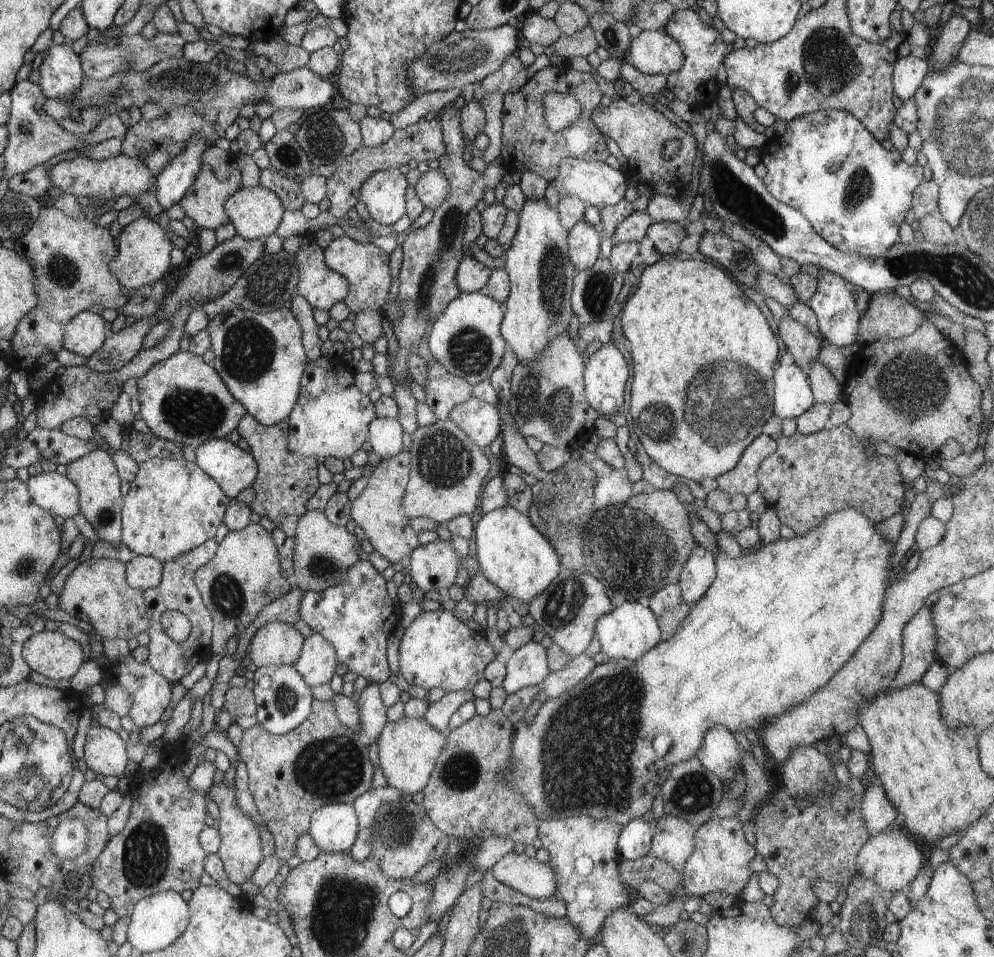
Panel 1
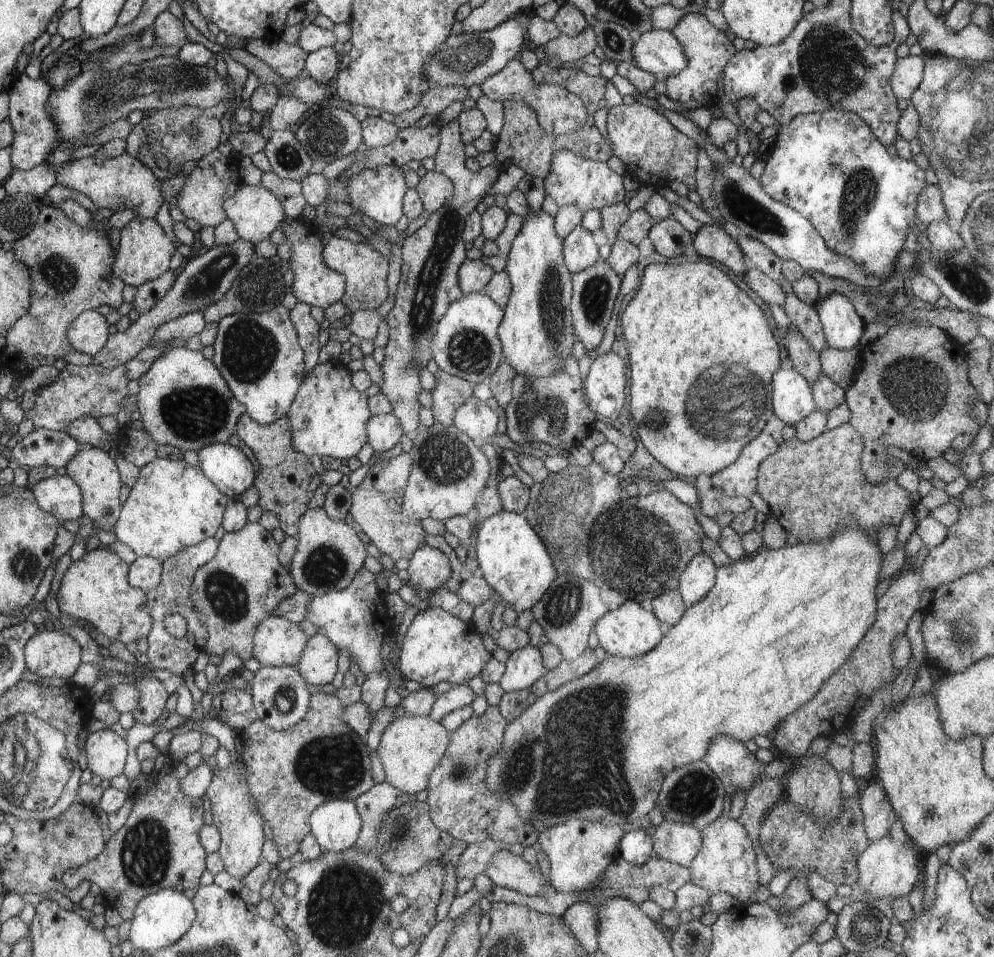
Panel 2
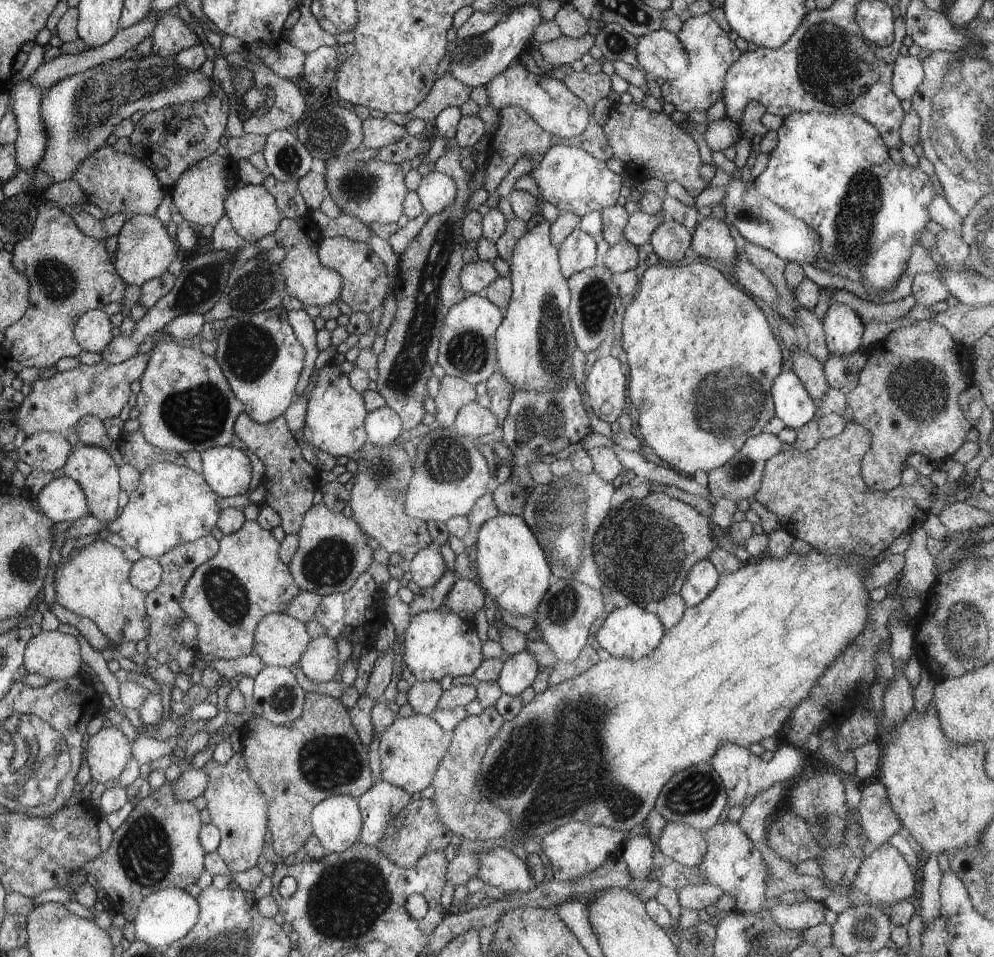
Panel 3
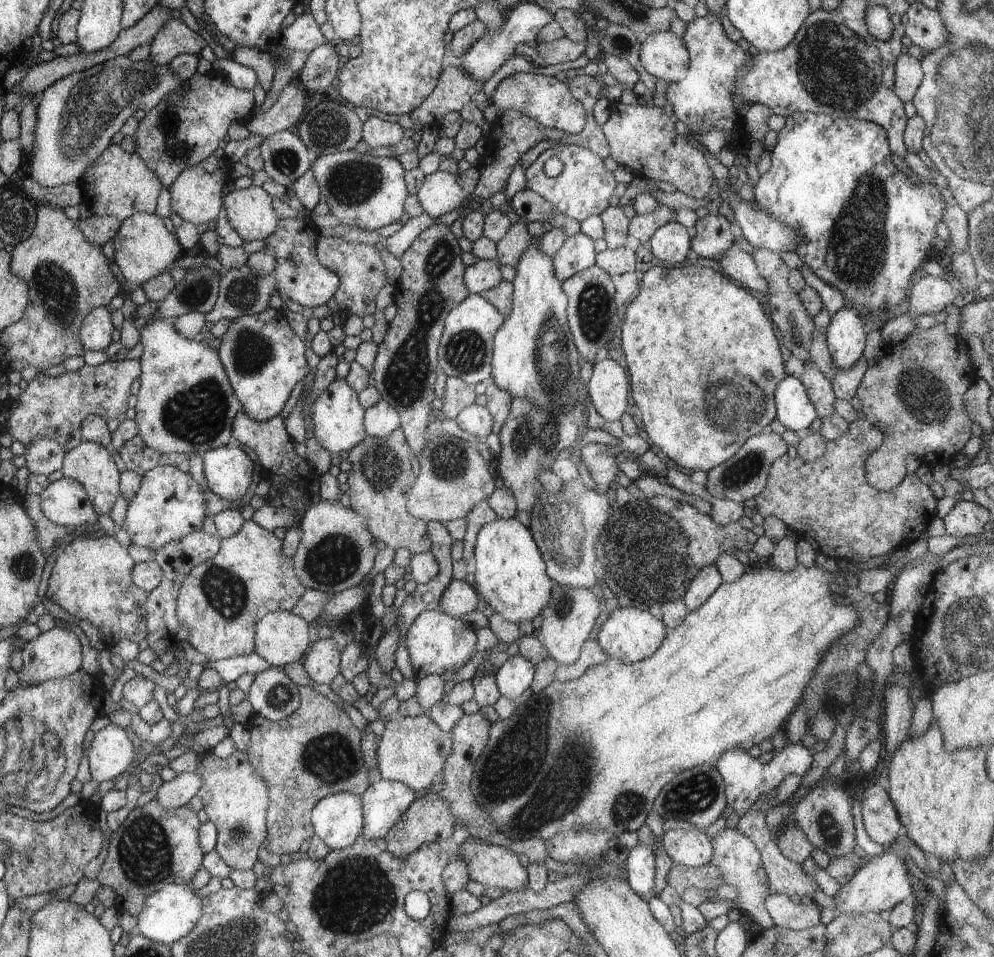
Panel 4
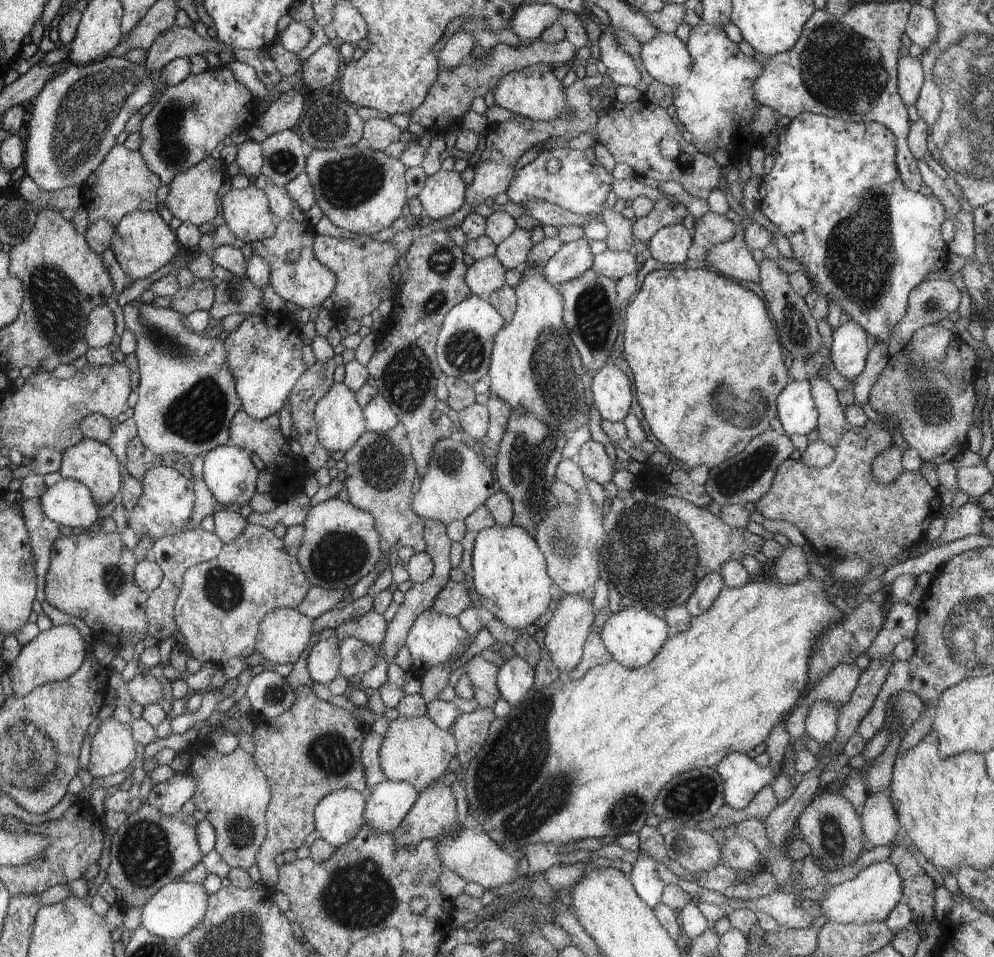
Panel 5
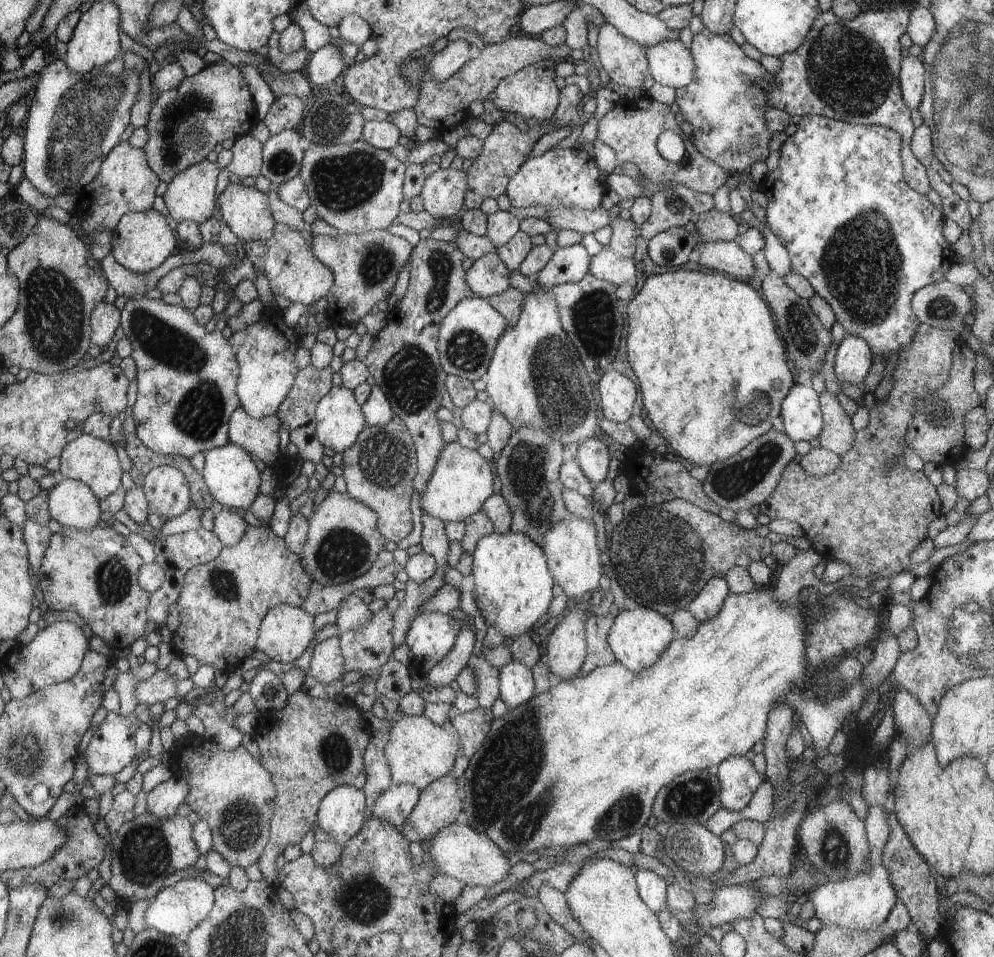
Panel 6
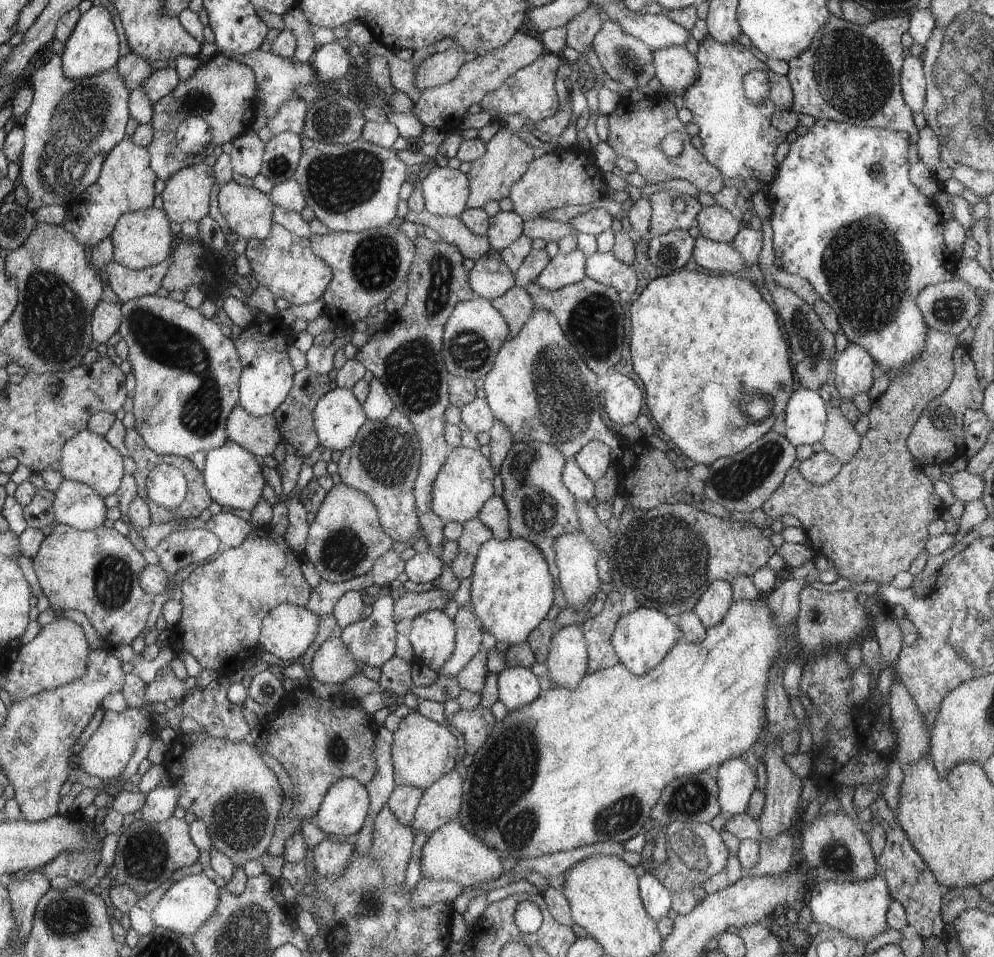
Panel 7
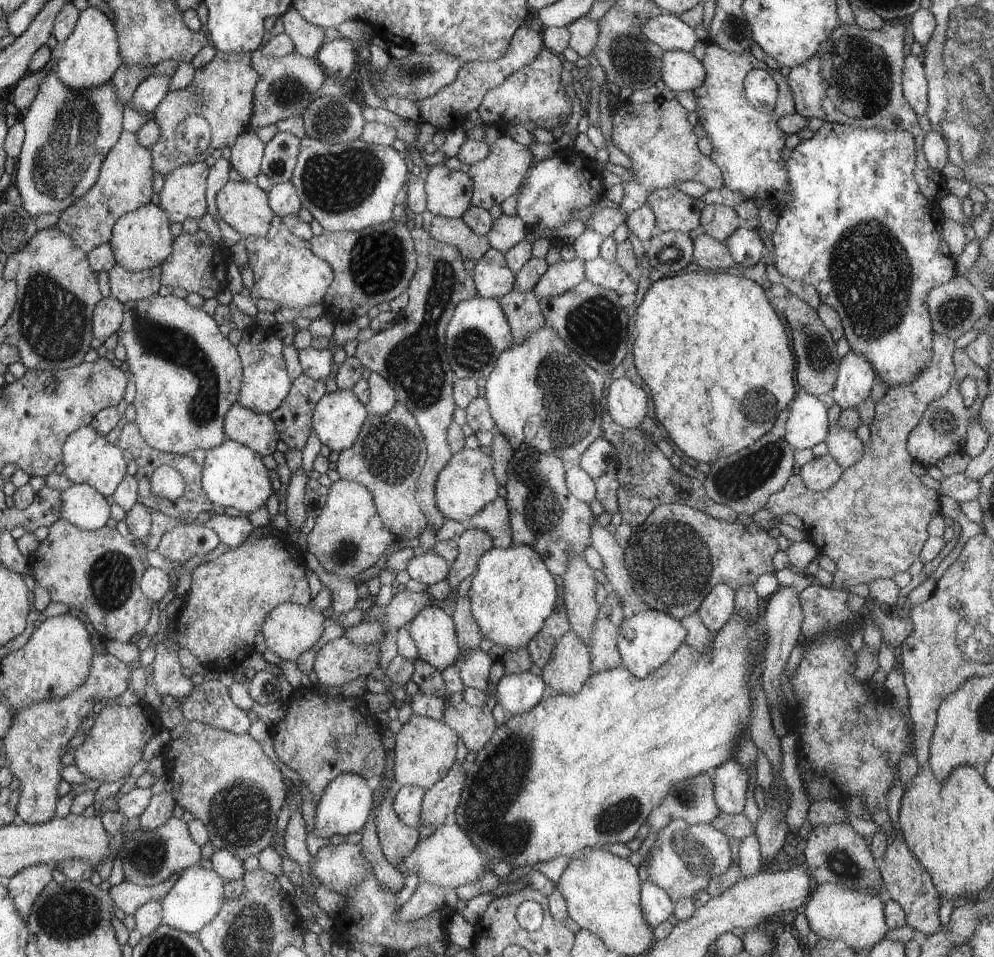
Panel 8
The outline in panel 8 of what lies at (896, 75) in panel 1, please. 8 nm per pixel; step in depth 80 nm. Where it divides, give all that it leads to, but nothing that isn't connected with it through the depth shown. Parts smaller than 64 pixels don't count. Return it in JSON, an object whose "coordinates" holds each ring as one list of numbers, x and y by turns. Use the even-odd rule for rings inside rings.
{"coordinates":[[915,55,906,56,902,76,903,96,917,116,926,115,929,108,929,85,923,62]]}

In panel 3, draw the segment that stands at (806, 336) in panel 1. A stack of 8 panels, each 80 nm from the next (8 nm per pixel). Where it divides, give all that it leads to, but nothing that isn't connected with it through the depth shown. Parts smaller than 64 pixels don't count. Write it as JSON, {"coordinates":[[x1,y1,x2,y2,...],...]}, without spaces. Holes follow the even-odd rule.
{"coordinates":[[798,350,794,356,794,372,796,376,802,381,804,388,808,391,808,394,812,397,812,400,818,405,824,398,824,395,829,389,823,364,816,360,806,350]]}

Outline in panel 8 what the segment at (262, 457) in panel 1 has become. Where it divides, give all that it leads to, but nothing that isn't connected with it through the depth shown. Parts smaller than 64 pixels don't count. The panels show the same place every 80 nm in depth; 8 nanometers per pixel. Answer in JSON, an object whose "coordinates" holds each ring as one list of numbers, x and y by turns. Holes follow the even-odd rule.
{"coordinates":[[235,404,227,413,225,426,227,439,247,445,260,456,274,453,276,446,275,420,268,413,256,414,243,405]]}

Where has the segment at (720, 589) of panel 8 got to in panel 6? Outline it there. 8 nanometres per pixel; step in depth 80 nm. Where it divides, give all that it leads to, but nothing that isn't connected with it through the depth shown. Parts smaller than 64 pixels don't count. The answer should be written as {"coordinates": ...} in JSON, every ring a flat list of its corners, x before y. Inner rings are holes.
{"coordinates":[[714,576,714,578,708,580,700,594,688,604,686,610,699,622,708,621,720,612,720,606,729,593,726,580,720,576]]}

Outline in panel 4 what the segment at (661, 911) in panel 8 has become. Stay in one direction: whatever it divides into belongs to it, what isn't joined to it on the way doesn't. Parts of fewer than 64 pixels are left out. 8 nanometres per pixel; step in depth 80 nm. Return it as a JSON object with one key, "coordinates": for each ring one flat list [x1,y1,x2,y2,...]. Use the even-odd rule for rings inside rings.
{"coordinates":[[636,843,634,848,628,850,628,858,624,862,627,870,626,881,628,885,645,900,649,900,652,898,652,894,654,894,654,878,656,876,655,859,655,851,650,846]]}

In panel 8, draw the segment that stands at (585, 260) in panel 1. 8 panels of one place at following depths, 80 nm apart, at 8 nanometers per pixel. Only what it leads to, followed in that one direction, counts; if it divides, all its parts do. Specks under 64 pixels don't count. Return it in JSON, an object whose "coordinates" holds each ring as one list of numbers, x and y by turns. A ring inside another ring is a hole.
{"coordinates":[[582,258,558,262,548,266,539,284,536,284,533,294,538,301,548,299,548,296,562,296,564,292,572,291,576,284,586,279,586,262]]}

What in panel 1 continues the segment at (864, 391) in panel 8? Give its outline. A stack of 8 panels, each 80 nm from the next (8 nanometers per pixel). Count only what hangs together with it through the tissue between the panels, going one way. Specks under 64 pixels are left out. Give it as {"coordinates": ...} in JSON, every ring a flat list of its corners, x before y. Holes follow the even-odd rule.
{"coordinates":[[820,269,816,292,806,303,816,313,824,344,847,347,857,342,860,314,856,308,855,287,851,282,844,281,841,276]]}

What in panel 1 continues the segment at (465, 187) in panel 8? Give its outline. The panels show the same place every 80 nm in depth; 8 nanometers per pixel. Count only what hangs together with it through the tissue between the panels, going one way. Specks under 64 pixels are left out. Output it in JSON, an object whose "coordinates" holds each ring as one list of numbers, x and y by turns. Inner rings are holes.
{"coordinates":[[428,169,421,174,415,189,421,203,430,210,436,210,451,192,447,177,438,169]]}

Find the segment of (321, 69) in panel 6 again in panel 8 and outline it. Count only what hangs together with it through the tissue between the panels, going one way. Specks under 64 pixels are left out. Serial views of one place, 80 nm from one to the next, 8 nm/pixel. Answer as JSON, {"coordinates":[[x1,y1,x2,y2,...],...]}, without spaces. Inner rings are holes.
{"coordinates":[[341,37,325,43,316,52,315,59,326,72,326,76,333,78,334,81,342,81,352,74,352,68,356,66,358,56,356,56,356,50,352,56,350,40]]}

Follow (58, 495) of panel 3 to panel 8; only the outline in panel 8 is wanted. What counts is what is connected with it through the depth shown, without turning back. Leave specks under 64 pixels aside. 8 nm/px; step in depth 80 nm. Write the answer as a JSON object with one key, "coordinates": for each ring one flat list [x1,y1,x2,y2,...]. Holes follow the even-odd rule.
{"coordinates":[[74,483,61,494,61,519,86,531,99,531,108,522,110,506,91,485]]}

